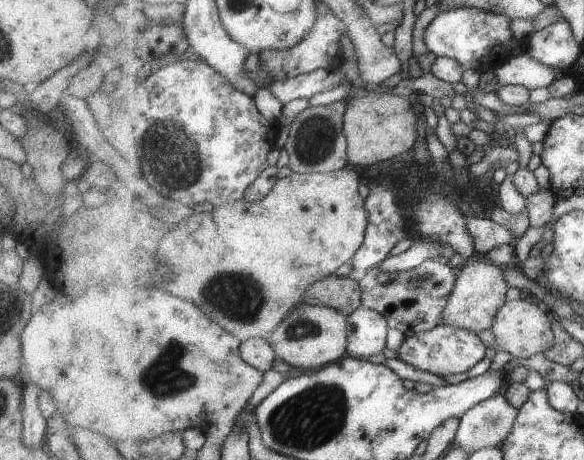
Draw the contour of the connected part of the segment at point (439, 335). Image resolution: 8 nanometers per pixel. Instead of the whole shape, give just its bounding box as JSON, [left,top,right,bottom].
[397,323,488,377]

